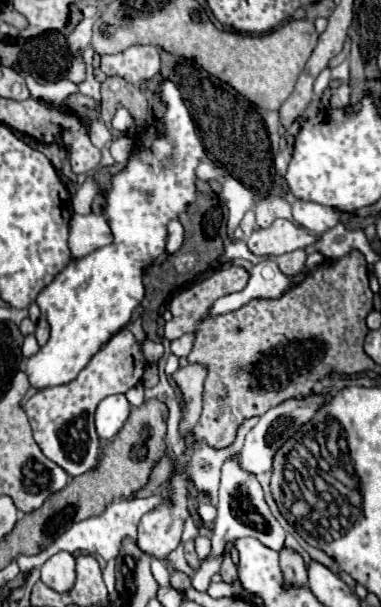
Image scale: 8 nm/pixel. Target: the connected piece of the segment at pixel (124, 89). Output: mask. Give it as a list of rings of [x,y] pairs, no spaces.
[[[108,77],[102,83],[102,111],[100,119],[110,125],[118,107],[126,107],[130,115],[140,121],[144,119],[144,93],[136,85],[128,85],[124,79]]]

